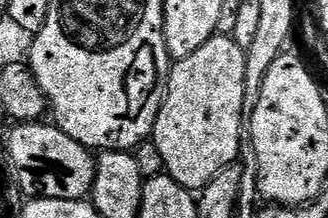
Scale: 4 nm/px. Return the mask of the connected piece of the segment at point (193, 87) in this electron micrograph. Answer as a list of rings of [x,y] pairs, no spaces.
[[[216,35],[210,37],[205,43],[205,47],[197,47],[197,51],[193,51],[193,55],[189,55],[185,59],[174,62],[170,66],[167,75],[167,92],[163,94],[163,105],[159,108],[159,114],[155,120],[155,131],[153,140],[157,151],[161,151],[161,159],[163,160],[163,168],[166,176],[173,178],[178,185],[192,191],[202,191],[213,178],[215,178],[221,170],[230,165],[236,164],[239,158],[239,140],[245,137],[245,114],[243,104],[245,103],[245,59],[247,54],[243,48],[237,44],[234,36]]]

